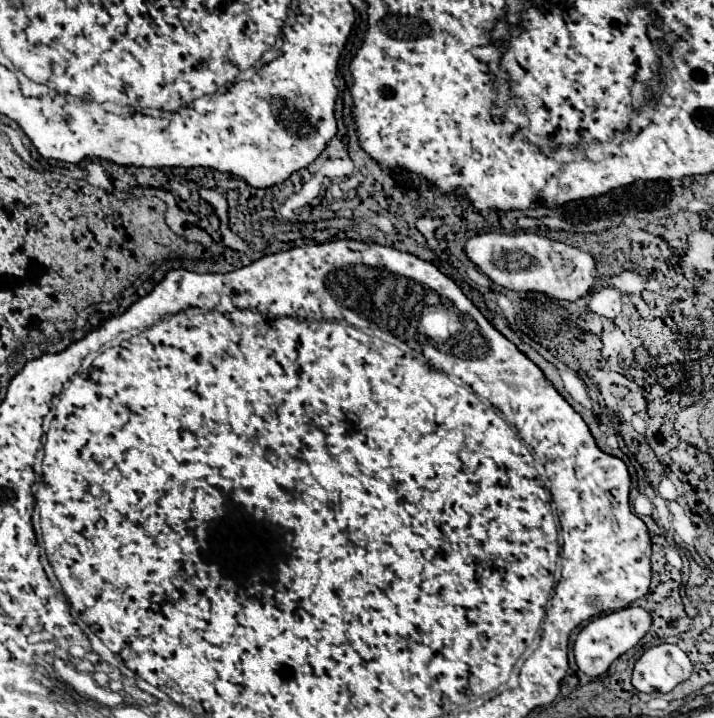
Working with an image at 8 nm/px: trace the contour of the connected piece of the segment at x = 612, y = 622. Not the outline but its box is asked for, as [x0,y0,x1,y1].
[573,606,651,678]

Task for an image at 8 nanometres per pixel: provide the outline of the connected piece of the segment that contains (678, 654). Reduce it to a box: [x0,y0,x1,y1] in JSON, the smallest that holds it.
[633,644,693,692]

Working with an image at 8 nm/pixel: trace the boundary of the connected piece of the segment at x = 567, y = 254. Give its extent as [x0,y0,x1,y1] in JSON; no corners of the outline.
[465,232,596,300]

